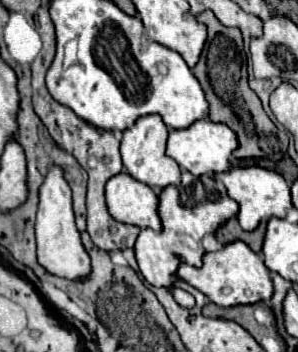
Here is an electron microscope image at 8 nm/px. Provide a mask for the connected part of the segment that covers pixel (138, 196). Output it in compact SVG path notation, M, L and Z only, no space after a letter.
M122 172L110 178L106 184L106 204L110 216L118 222L162 232L156 192L130 174Z

